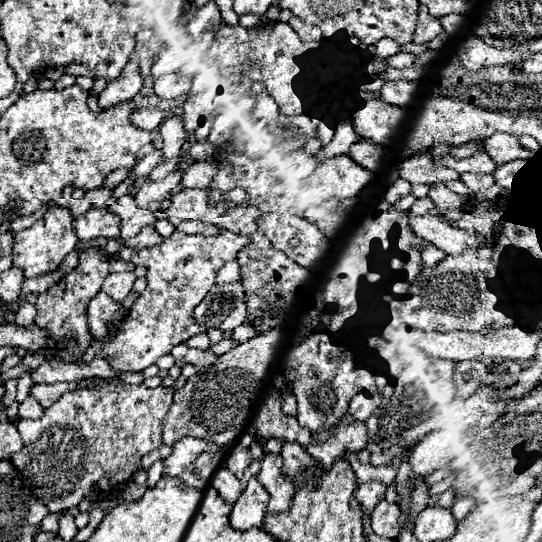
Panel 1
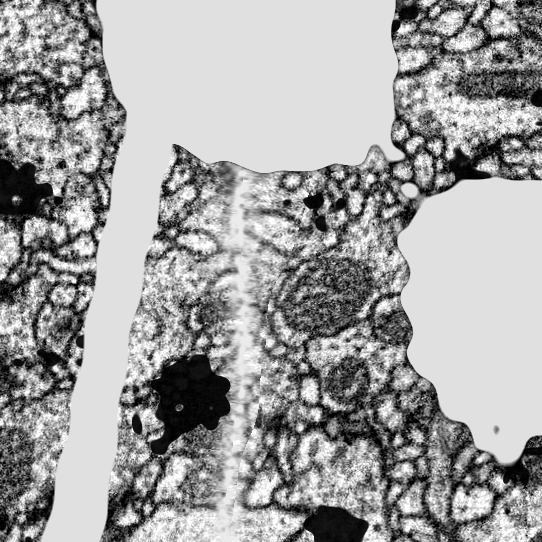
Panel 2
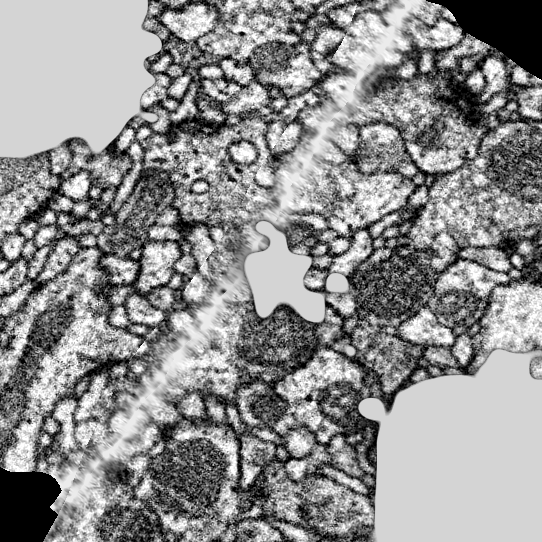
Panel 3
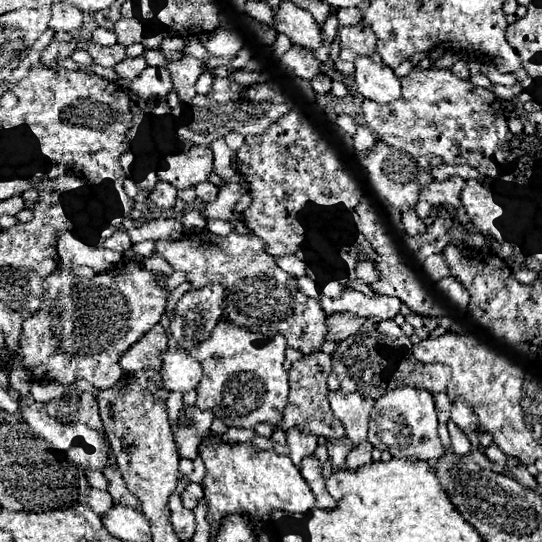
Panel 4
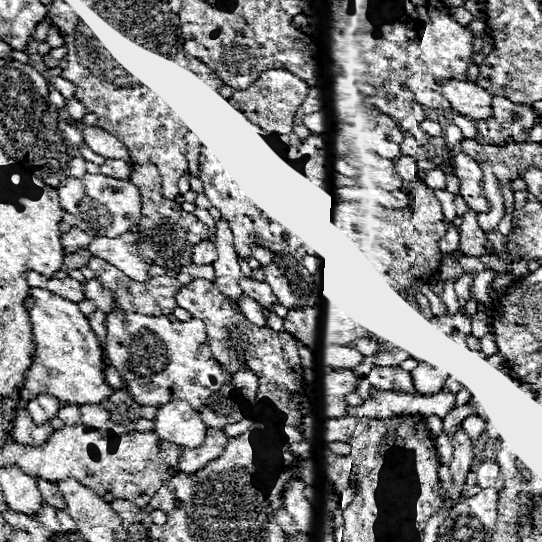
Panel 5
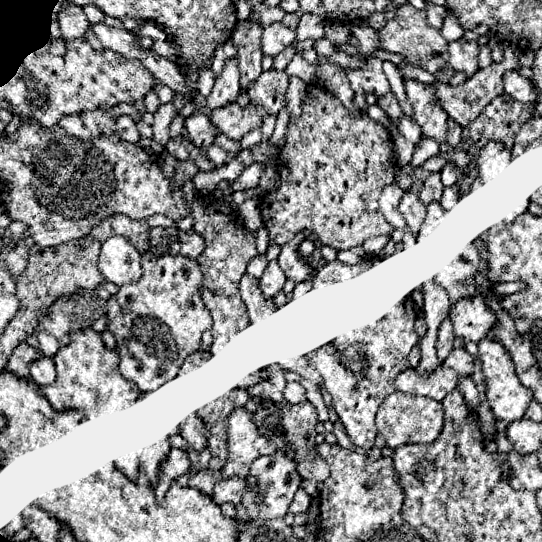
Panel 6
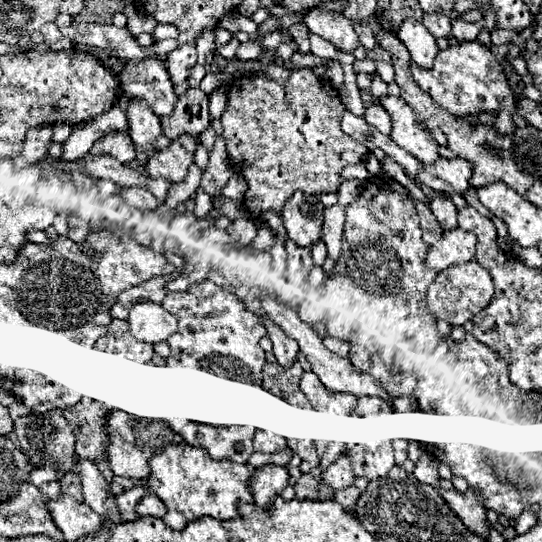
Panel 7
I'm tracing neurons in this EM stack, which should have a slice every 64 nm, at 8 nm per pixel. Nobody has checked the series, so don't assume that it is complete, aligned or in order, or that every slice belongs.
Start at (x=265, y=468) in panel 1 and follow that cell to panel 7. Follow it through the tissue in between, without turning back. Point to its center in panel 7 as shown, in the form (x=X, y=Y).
(x=267, y=441)

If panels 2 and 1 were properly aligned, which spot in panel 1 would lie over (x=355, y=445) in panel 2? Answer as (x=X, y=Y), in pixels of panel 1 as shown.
(x=335, y=465)

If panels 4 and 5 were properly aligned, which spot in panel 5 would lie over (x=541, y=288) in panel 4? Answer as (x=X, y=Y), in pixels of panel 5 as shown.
(x=284, y=0)

